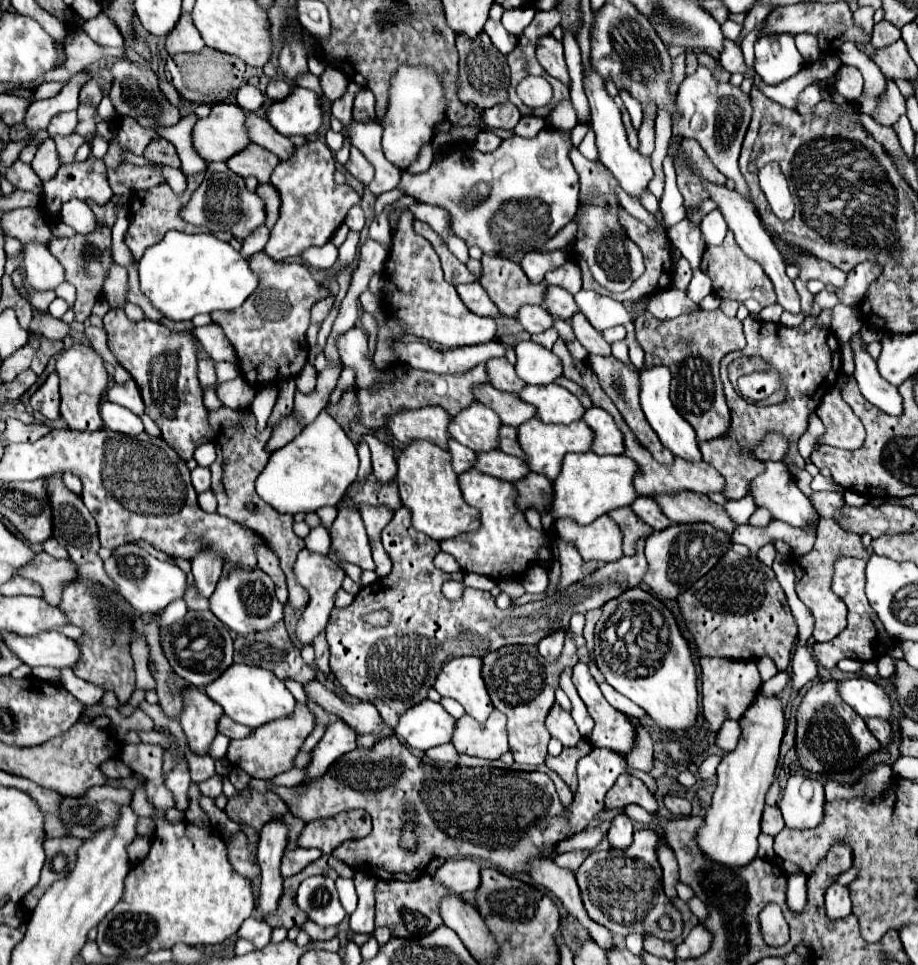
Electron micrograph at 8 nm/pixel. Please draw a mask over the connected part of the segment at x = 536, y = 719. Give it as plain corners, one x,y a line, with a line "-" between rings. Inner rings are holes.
566,636
564,650
558,660
548,662
540,656
538,646
534,644
512,644
502,646
496,652
488,652
482,658
482,678
488,690
488,696
496,710
508,718
508,742
510,752
518,764
544,764
548,754
550,734
544,728
544,718
554,706
554,692
560,688
560,674
566,668
578,664
576,644

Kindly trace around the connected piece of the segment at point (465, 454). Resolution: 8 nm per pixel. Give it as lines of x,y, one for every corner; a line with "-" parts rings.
448,440
448,452
452,456
452,470
456,474
464,472
464,470
470,470
472,468
472,460
476,460
476,452
472,452
470,448
458,444
456,440

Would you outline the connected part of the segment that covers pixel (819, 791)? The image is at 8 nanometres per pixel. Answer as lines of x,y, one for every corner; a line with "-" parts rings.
790,774
782,788
778,808
788,828
810,830
824,820
824,784
820,778
806,774

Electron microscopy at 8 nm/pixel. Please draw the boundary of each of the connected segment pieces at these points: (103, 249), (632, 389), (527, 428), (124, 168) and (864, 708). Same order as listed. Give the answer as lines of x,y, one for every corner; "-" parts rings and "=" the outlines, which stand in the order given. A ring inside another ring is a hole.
96,218
96,228
90,234
76,234
70,238
50,238
48,244
50,252
56,256
56,260
64,266
66,272
66,282
74,284
76,288
76,304
74,304
74,312
76,318
86,318
92,310
92,306
102,298
102,290
104,290
104,280
108,278
108,272
114,264
112,258
112,236
110,236
110,228
=
590,354
590,356
588,356
588,362
590,362
594,374
598,376
600,386
602,386
604,392
610,396
610,400
616,404
616,408
620,410
622,418
624,418
626,424
632,428
632,432
636,434
636,438
640,440
640,444
642,444
644,448
648,448
658,462
662,462
662,464
672,464
674,454
672,454
668,448
664,448
664,444
660,444
660,440
656,440
656,432
652,432
650,424
644,420
644,412
642,412
642,408
640,408
638,392
636,392
638,372
636,372
632,366
628,366
628,364
620,362
618,358
614,358
614,356
594,356
594,354
=
532,418
524,424
518,426
518,444
526,454
526,466
530,472
544,474
546,478
554,480
556,472
560,472
560,460
568,452
586,452
588,444
592,444
592,430
582,422
572,422
572,424
544,424
538,418
=
120,164
116,168
108,168
108,182
114,195
131,195
135,190
148,190
158,184
164,184
162,164
156,166
132,166
=
854,676
844,678
838,682
838,694
840,698
852,706
860,716
876,716
876,718
890,718
890,698
888,694
870,678
866,676

